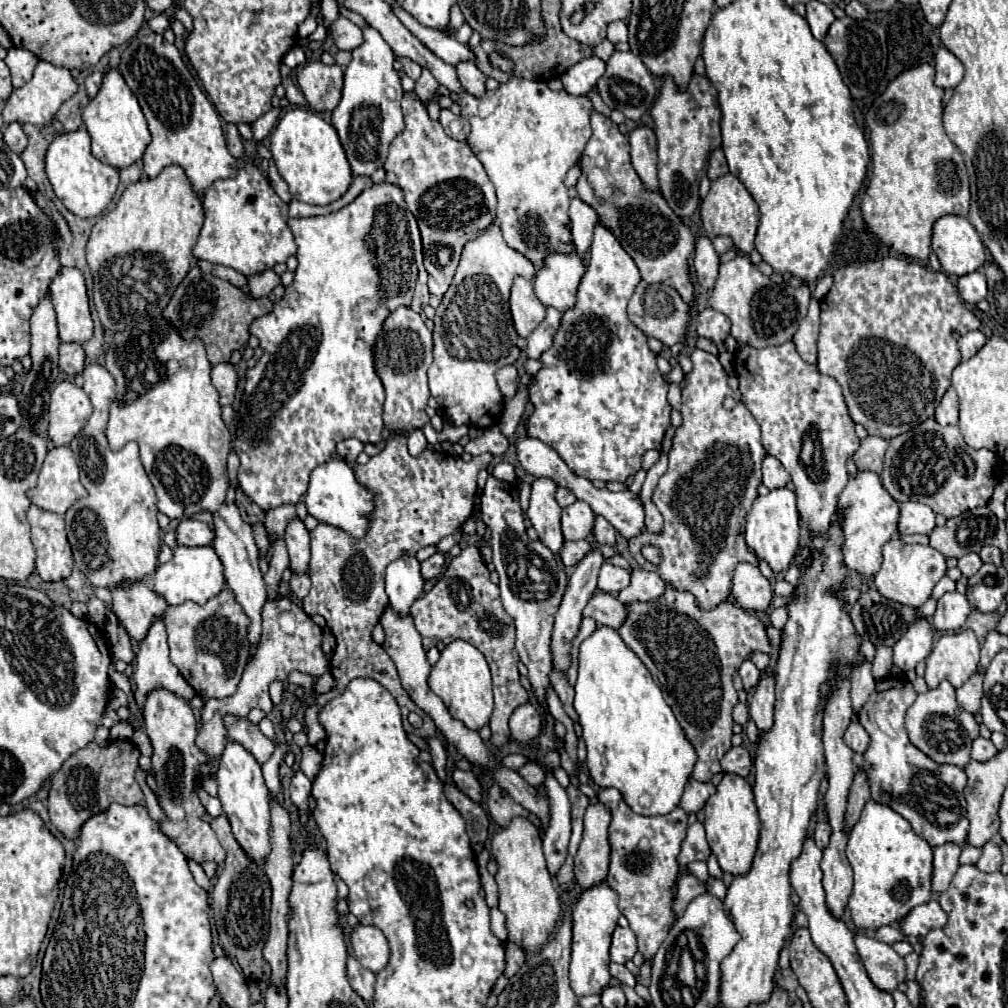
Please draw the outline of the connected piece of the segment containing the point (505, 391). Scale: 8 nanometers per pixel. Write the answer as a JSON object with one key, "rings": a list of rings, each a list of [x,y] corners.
{"rings":[[[503,366],[501,370],[497,370],[497,384],[499,384],[499,392],[505,400],[511,400],[517,394],[519,382],[517,382],[517,368],[515,366]]]}

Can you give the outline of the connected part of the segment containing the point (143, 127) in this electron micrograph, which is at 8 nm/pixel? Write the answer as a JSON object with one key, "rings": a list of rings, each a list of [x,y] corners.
{"rings":[[[111,70],[105,74],[99,94],[83,110],[83,124],[87,126],[87,132],[93,140],[93,144],[91,144],[93,156],[99,162],[109,164],[117,170],[129,168],[131,164],[141,160],[145,148],[151,142],[147,120],[139,108],[139,102],[117,70]]]}

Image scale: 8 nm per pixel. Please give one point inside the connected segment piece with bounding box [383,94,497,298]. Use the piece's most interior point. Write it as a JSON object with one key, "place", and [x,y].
{"place":[446,188]}

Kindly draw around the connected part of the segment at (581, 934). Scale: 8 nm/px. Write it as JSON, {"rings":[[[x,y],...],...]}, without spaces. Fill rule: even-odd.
{"rings":[[[601,882],[601,886],[593,886],[593,890],[581,892],[573,908],[573,952],[571,952],[571,988],[583,998],[589,994],[601,994],[603,988],[609,986],[609,946],[611,934],[617,926],[617,918],[621,916],[617,908],[617,894]]]}

